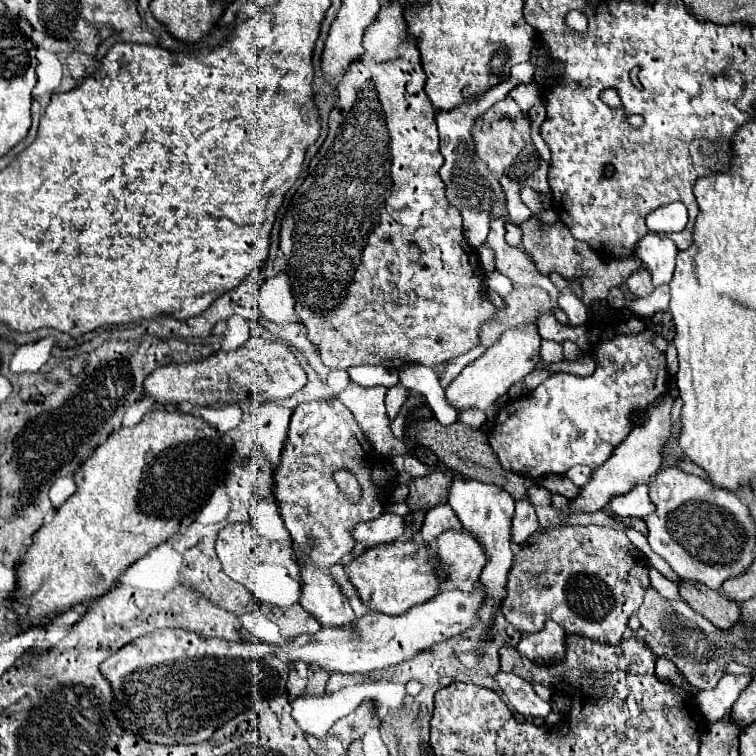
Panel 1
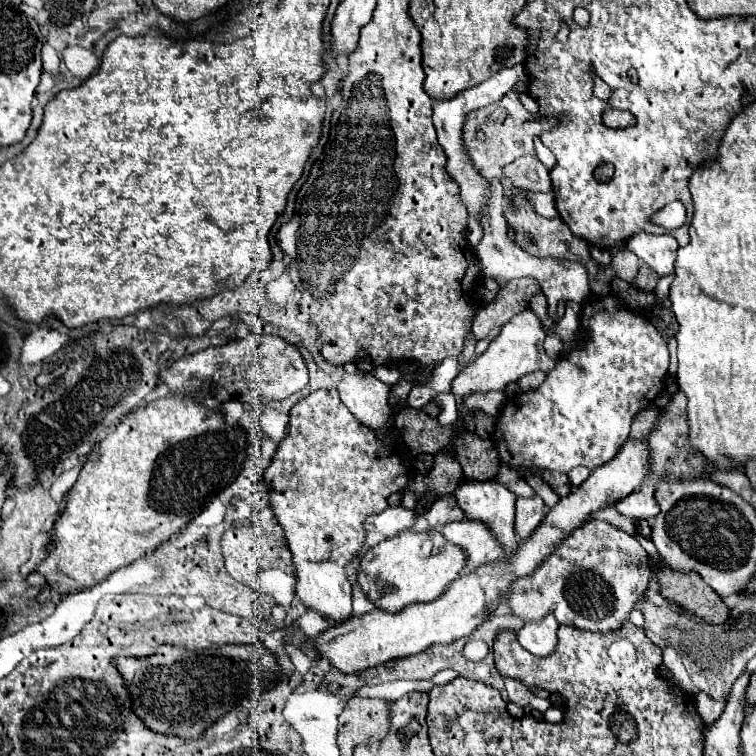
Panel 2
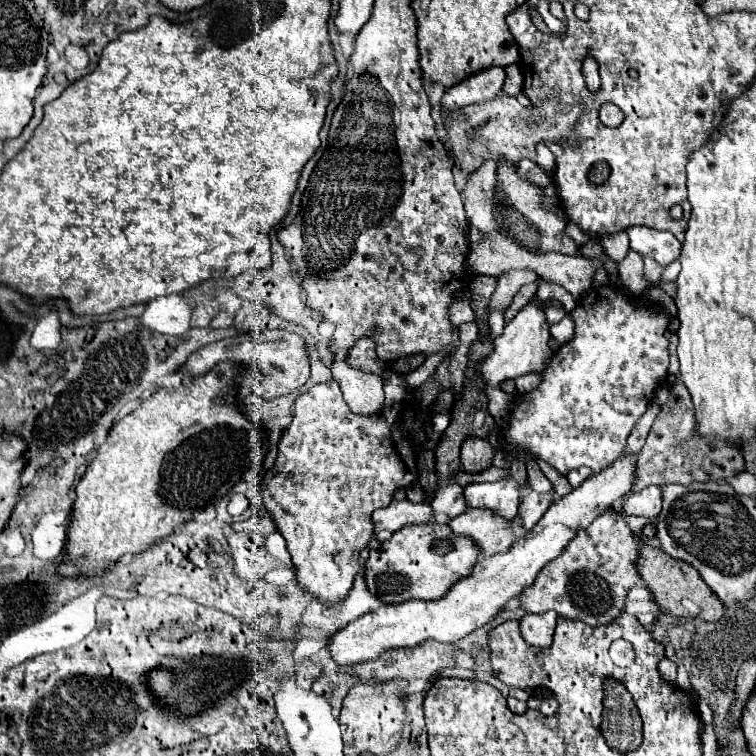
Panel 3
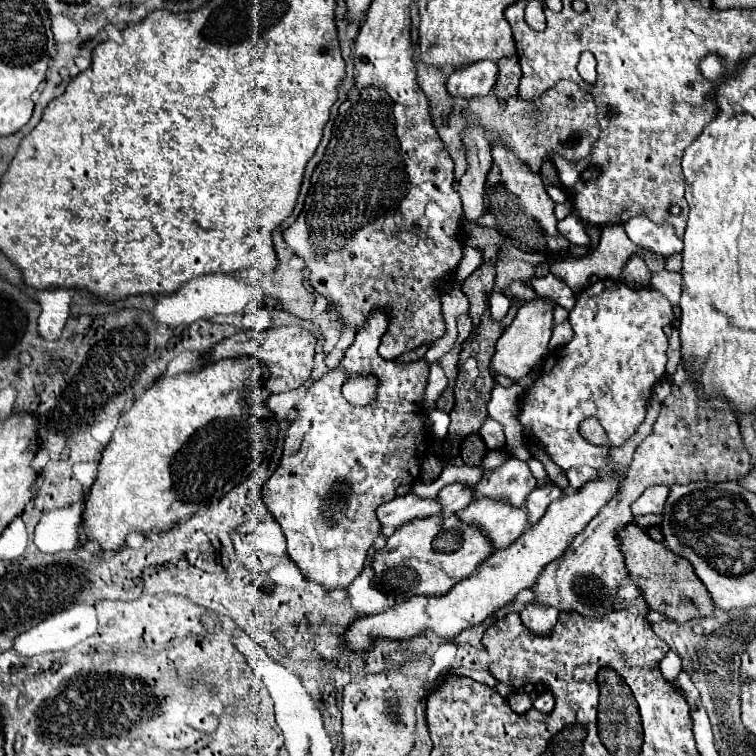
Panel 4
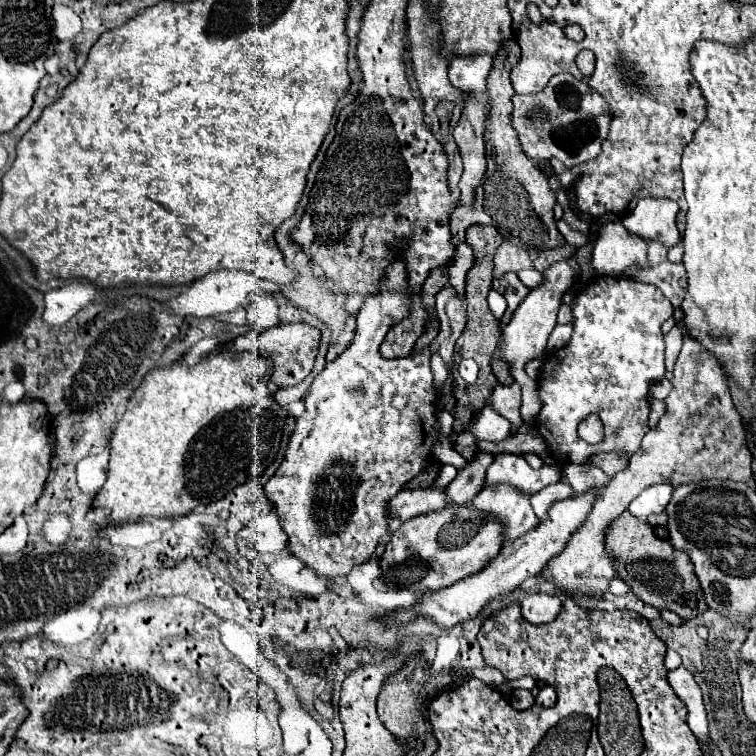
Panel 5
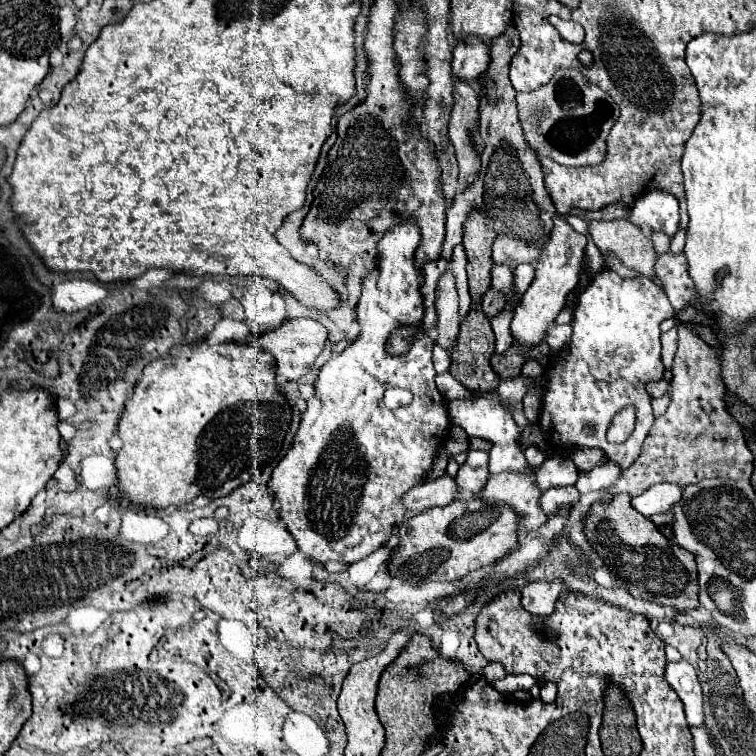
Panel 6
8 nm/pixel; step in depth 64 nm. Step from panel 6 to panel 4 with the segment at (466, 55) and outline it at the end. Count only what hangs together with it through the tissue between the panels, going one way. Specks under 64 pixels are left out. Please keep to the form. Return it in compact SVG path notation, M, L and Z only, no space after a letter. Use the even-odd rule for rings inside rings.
M476 62L452 72L446 80L446 90L450 96L480 98L494 94L494 84L498 82L498 66L494 62Z

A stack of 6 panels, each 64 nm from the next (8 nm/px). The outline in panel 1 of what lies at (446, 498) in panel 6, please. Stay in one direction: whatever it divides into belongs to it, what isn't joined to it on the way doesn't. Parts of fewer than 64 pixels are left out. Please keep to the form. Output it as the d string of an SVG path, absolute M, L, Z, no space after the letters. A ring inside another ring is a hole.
M382 514L370 522L362 522L354 526L354 540L364 544L366 548L374 548L378 544L394 542L404 532L404 518L394 514Z

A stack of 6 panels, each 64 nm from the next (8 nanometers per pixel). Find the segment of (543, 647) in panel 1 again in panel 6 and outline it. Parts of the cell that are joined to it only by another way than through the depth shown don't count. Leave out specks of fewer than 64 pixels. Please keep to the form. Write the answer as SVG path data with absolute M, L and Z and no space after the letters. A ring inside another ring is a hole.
M560 580L526 584L522 590L522 606L526 606L526 612L530 612L530 616L550 616L550 612L554 612L556 608L560 590Z

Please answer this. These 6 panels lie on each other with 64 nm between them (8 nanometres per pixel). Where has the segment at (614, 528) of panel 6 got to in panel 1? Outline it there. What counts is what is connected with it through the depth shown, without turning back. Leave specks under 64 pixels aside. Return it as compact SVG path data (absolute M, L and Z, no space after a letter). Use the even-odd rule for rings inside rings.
M684 580L684 584L680 586L680 594L686 598L692 610L702 614L708 622L712 622L720 630L730 630L730 626L734 626L742 616L738 604L726 600L726 596L706 588L700 582Z

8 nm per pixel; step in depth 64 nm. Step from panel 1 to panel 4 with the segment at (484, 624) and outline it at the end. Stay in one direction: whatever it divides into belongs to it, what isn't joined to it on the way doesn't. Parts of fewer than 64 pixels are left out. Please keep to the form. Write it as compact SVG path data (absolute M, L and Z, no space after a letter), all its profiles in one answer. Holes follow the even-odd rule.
M510 458L500 468L492 470L486 478L482 478L474 488L474 498L494 498L506 500L510 506L520 508L526 496L536 488L536 480L526 462L518 458Z

